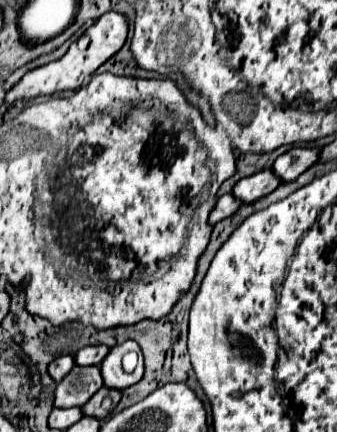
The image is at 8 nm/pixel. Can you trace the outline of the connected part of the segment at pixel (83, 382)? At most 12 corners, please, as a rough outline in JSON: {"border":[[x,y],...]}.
{"border":[[76,365],[54,407],[82,407],[104,385],[100,367]]}

